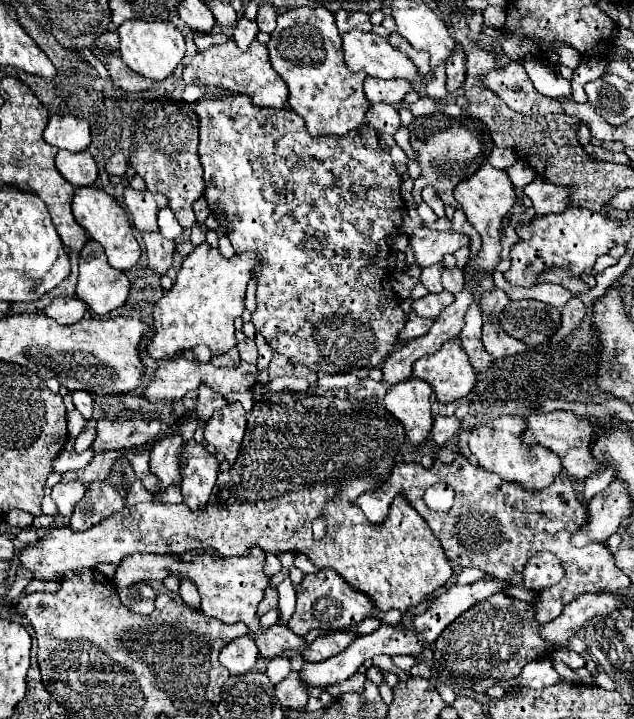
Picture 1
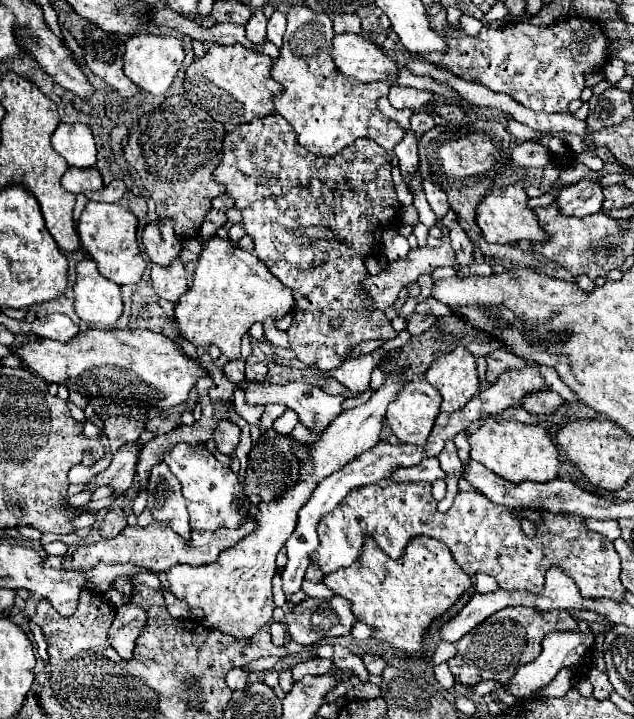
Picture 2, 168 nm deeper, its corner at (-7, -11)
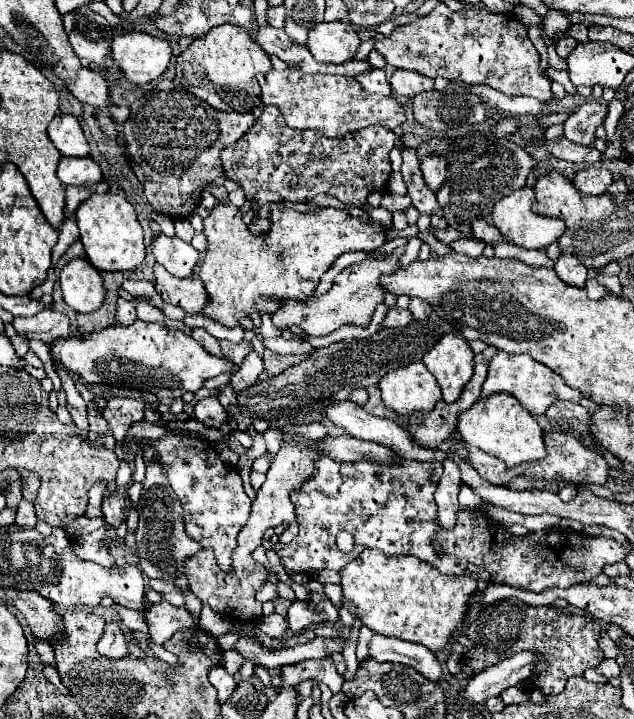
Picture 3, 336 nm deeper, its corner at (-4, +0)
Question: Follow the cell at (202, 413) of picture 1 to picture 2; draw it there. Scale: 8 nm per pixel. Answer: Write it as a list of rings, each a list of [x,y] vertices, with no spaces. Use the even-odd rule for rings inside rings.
[[[211,366],[211,378],[213,378],[213,386],[209,390],[209,396],[211,400],[217,400],[217,398],[223,398],[223,400],[229,400],[233,398],[233,390],[235,390],[235,384],[229,382],[223,374],[223,368],[217,368],[217,366]]]

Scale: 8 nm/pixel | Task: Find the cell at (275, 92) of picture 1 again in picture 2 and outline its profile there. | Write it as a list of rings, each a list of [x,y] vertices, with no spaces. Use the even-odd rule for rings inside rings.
[[[213,44],[205,56],[193,62],[185,72],[185,88],[187,96],[191,96],[191,104],[199,108],[199,114],[213,118],[225,128],[247,124],[255,118],[265,118],[273,114],[273,96],[281,92],[281,84],[271,78],[273,60],[257,50],[247,50],[241,44],[221,46]]]

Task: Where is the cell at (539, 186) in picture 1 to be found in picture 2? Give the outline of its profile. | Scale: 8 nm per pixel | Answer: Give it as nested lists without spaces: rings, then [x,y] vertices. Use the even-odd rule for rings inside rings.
[[[577,182],[569,188],[563,188],[557,198],[557,206],[565,216],[587,216],[595,214],[603,206],[603,188],[597,182]]]

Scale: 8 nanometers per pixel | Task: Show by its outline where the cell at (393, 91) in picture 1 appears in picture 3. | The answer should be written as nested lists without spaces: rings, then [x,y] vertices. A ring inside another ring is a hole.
[[[396,69],[390,77],[390,85],[392,85],[392,91],[396,97],[414,97],[416,93],[430,91],[434,87],[434,81],[416,71]]]

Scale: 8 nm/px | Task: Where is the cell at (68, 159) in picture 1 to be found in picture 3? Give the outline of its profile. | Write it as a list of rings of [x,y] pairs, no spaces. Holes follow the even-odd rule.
[[[62,157],[58,163],[58,179],[64,185],[84,185],[84,183],[100,183],[102,171],[94,163],[92,157]]]

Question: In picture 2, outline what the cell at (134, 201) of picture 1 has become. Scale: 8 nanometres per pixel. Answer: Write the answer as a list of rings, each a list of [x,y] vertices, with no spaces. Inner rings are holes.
[[[161,220],[161,224],[147,224],[143,230],[143,244],[151,262],[159,266],[171,266],[171,262],[179,260],[179,252],[183,250],[181,240],[177,240],[173,232],[171,220]]]

